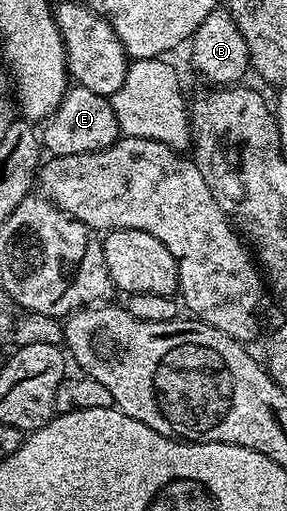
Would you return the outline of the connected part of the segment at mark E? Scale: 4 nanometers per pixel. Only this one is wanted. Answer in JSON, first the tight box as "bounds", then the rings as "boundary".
{"bounds":[40,86,120,156],"boundary":[[[77,86],[67,87],[60,106],[45,121],[44,127],[46,129],[41,129],[40,132],[40,144],[50,156],[71,156],[72,154],[84,154],[85,152],[104,150],[120,139],[117,118],[113,112],[111,101],[100,94],[92,94],[92,90]]]}

